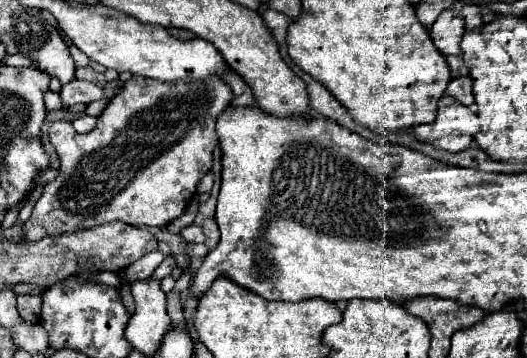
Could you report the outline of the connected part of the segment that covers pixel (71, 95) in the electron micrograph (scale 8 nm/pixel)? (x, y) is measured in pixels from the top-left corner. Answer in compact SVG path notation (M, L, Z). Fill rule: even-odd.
M73 79L69 83L65 83L59 91L61 95L61 101L63 101L63 107L71 107L71 105L77 105L77 103L91 103L91 101L97 101L103 97L103 89L89 83L89 81L81 81L81 79Z

